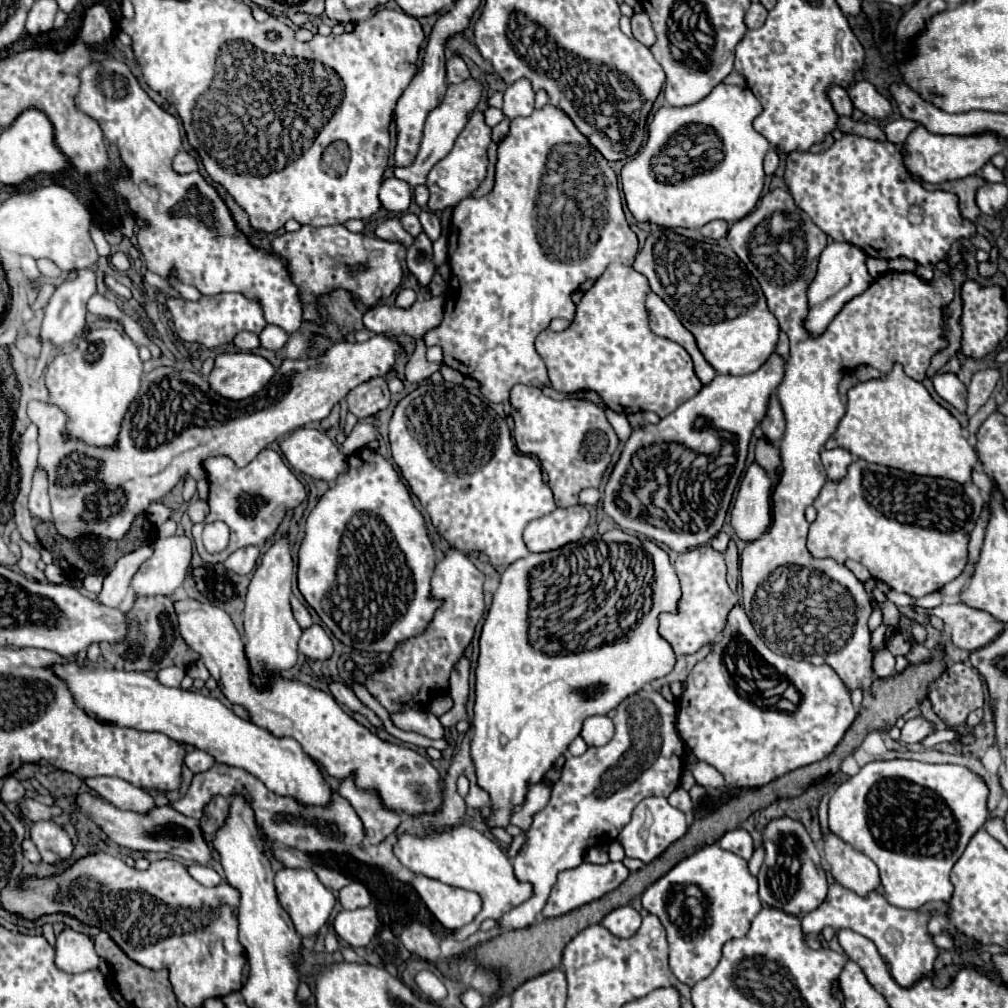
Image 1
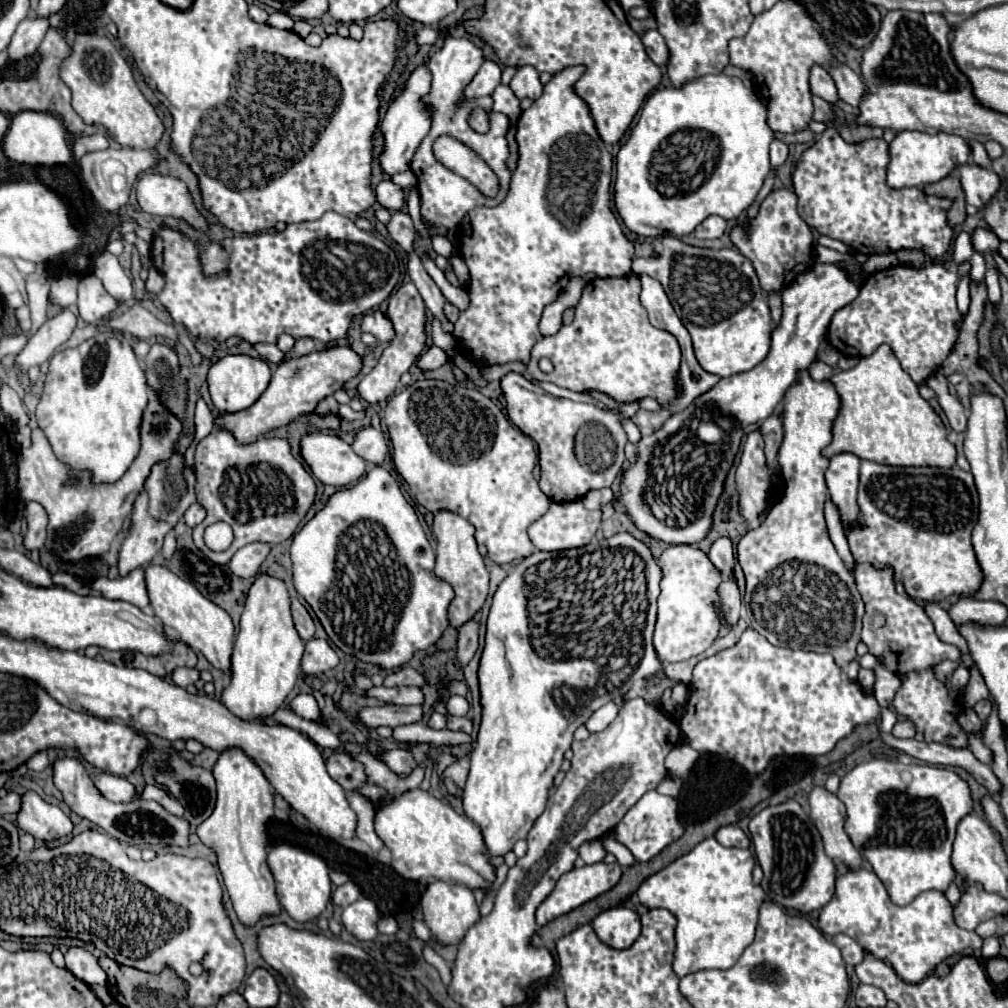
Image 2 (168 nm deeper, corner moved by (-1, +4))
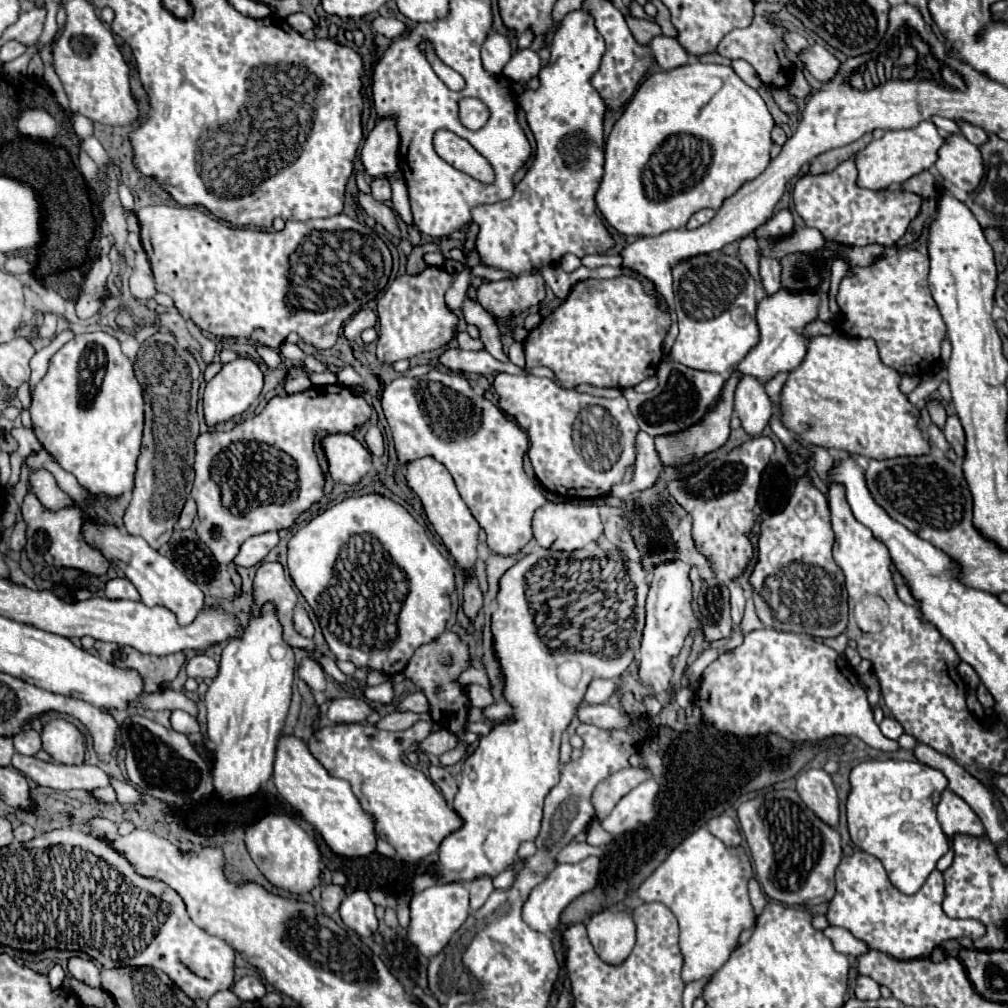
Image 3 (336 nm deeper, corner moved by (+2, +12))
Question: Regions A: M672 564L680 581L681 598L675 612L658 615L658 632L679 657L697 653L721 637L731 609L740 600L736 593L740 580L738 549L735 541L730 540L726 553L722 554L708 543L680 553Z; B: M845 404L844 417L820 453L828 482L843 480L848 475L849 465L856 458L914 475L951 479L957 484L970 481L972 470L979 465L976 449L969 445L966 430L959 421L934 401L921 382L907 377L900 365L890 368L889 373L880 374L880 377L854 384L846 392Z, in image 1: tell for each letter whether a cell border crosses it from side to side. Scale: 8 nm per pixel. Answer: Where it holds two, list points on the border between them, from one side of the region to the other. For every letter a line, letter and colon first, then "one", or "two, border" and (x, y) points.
A: two, border (724, 554), (725, 580), (728, 587), (735, 593)
B: two, border (824, 448), (845, 448), (855, 458)

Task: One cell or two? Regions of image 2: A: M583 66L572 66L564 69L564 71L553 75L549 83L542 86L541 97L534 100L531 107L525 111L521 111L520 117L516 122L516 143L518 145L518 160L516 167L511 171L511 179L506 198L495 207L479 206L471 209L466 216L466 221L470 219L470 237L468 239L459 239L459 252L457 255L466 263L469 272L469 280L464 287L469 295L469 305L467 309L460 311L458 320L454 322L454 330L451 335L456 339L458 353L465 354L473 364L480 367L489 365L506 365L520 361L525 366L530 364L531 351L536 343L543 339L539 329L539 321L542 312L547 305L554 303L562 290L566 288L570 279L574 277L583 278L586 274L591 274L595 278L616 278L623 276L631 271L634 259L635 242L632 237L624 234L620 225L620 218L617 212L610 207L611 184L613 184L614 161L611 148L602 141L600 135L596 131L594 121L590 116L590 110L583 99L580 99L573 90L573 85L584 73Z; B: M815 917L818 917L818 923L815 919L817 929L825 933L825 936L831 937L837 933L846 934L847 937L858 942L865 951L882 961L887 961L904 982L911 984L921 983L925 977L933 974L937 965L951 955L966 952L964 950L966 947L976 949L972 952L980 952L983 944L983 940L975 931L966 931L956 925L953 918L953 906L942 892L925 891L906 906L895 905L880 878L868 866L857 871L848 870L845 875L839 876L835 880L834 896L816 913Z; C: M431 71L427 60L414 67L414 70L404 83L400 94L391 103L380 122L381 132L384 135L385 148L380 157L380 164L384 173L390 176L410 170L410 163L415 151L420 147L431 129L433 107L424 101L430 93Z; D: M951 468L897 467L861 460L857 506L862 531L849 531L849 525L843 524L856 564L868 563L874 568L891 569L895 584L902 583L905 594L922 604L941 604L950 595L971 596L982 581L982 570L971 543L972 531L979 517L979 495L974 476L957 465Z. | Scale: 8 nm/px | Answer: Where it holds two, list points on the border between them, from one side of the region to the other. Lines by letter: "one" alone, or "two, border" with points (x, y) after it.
A: one
B: one
C: one
D: one

